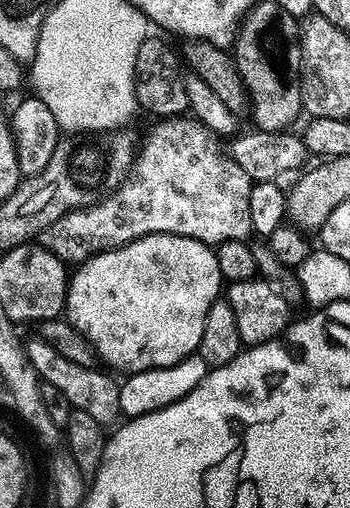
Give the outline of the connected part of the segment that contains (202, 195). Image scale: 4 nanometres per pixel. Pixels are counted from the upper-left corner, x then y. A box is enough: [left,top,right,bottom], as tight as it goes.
[49,118,253,262]

